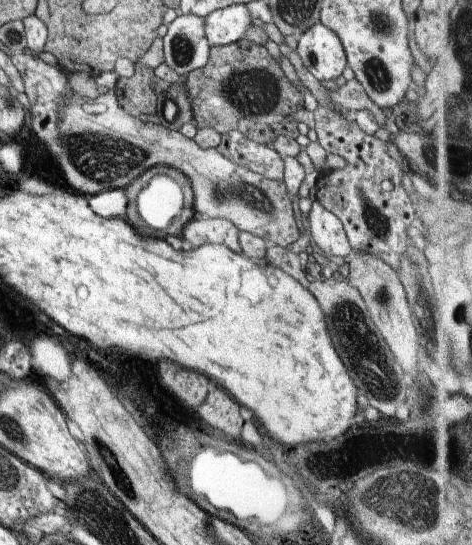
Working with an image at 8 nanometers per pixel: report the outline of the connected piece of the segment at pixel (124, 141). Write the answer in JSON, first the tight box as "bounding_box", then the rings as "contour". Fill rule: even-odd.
{"bounding_box":[59,73,302,248],"contour":[[[65,73],[67,78],[67,93],[63,95],[59,103],[59,137],[63,147],[63,133],[67,141],[67,157],[69,165],[73,169],[63,169],[67,175],[69,185],[80,194],[97,195],[102,191],[117,188],[126,188],[136,177],[145,173],[148,169],[158,165],[167,165],[179,169],[189,181],[194,191],[193,209],[201,215],[208,215],[210,218],[225,218],[233,222],[233,225],[240,231],[249,232],[263,238],[268,244],[277,244],[287,248],[291,243],[297,242],[302,234],[301,228],[297,225],[297,217],[294,211],[295,204],[289,197],[289,191],[284,181],[267,179],[263,175],[251,171],[249,167],[237,165],[217,149],[201,149],[194,139],[185,137],[180,131],[169,129],[164,125],[156,125],[153,122],[141,121],[138,117],[129,115],[119,105],[119,100],[114,89],[101,90],[96,99],[81,96],[75,92],[70,84],[71,73]]]}

